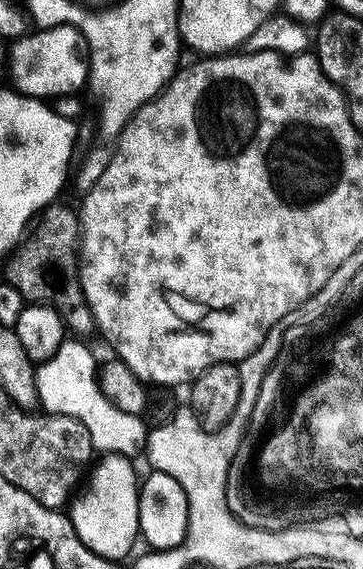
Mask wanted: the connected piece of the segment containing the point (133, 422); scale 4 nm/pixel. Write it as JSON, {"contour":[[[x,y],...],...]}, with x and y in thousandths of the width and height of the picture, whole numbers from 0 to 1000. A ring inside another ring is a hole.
{"contour":[[[185,592],[152,624],[110,636],[96,654],[107,710],[132,729],[176,729],[223,740],[245,754],[251,784],[284,800],[333,798],[353,803],[397,798],[410,759],[394,736],[366,726],[344,726],[300,705],[273,682],[262,624],[218,596]]]}

